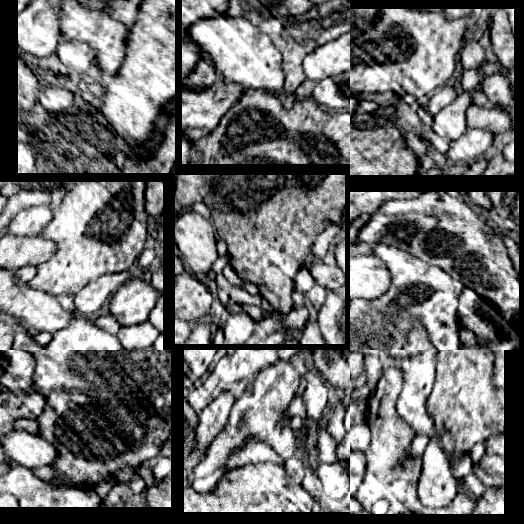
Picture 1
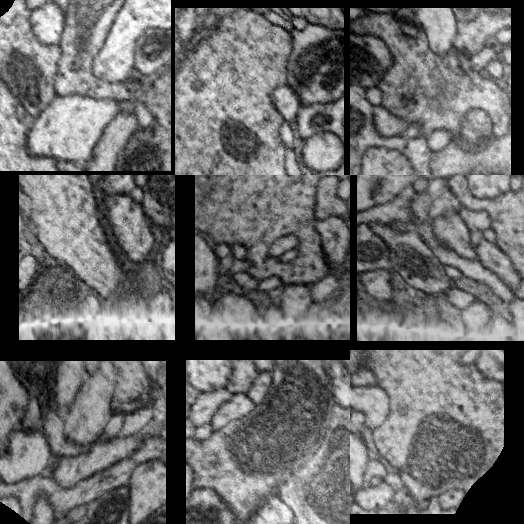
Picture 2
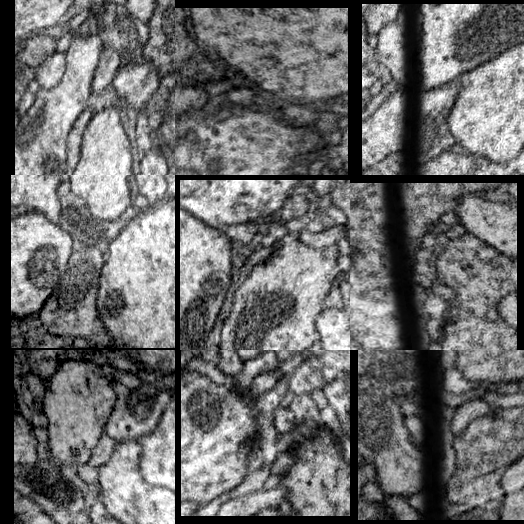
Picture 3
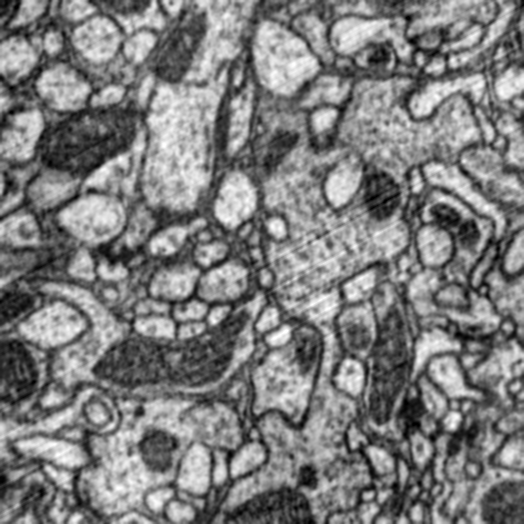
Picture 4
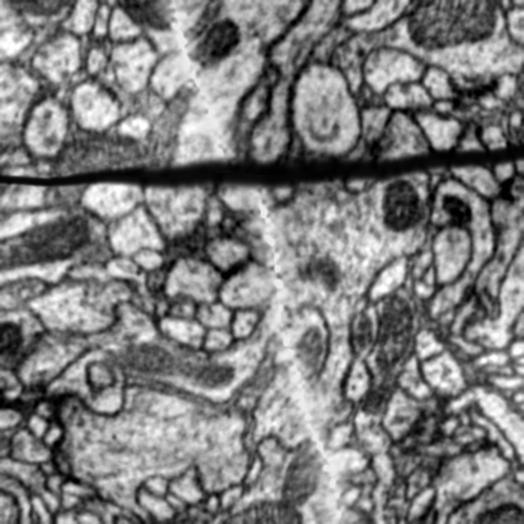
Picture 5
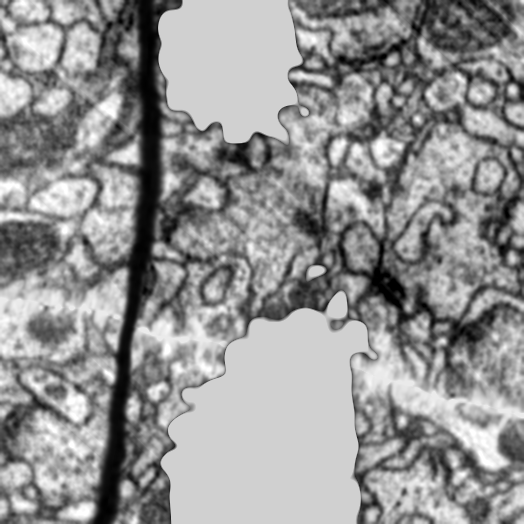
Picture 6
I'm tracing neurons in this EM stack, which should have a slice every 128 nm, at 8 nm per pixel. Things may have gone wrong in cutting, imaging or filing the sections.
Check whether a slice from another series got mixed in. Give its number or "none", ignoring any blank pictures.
3

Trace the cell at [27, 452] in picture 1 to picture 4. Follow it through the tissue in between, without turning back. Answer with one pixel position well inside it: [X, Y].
[62, 453]

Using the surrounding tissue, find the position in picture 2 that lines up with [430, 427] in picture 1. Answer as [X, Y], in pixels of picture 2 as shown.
[509, 179]

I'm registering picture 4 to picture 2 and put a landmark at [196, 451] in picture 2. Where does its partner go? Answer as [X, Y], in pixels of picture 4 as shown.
[90, 327]

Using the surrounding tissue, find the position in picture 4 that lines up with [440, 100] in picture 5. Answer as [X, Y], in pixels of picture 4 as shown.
[419, 58]

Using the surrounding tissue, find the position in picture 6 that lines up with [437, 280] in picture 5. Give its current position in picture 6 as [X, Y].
[340, 274]

